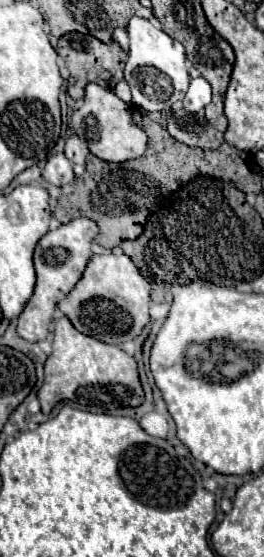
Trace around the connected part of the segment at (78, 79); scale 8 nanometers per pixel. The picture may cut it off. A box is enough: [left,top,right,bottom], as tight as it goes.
[57,32,127,100]

